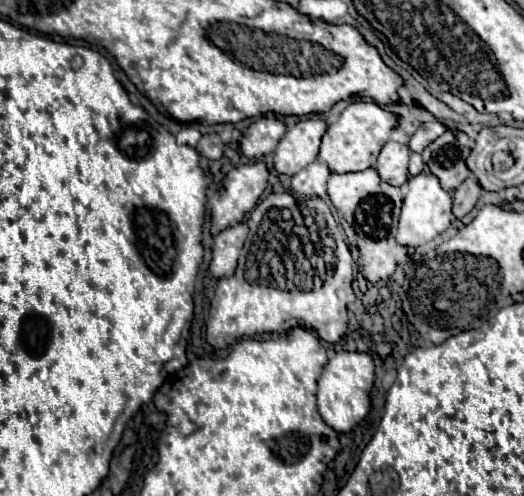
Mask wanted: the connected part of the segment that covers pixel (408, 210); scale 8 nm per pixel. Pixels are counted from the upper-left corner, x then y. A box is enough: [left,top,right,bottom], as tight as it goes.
[397,173,453,247]

